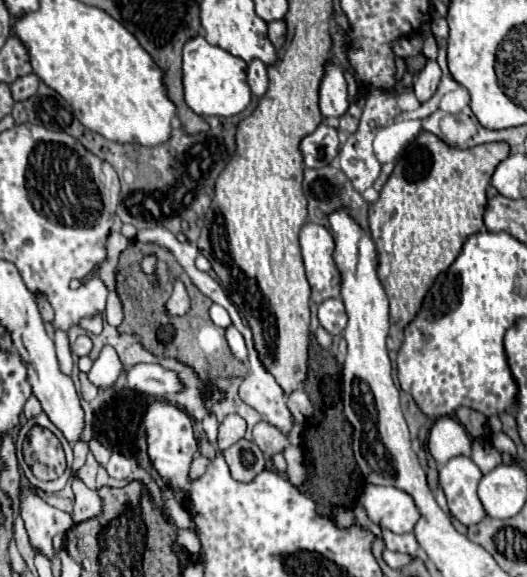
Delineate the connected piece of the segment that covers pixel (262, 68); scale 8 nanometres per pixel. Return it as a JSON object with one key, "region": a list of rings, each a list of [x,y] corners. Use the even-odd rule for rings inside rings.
{"region":[[[252,59],[248,63],[248,85],[254,95],[262,97],[268,87],[268,75],[266,75],[266,65],[260,59]]]}

